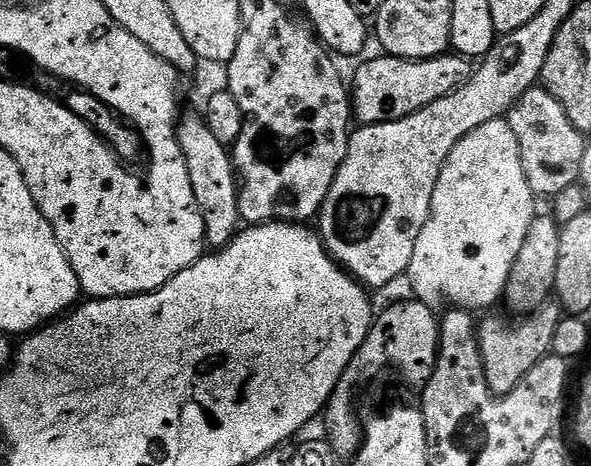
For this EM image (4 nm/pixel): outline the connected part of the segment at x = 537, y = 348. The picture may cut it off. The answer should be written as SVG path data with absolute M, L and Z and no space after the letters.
M548 302L540 306L529 317L520 319L516 325L493 316L478 325L479 350L483 356L483 368L486 372L486 382L496 397L503 397L518 389L521 380L536 365L540 359L552 351L552 340L557 326L562 320L563 310L558 303Z

